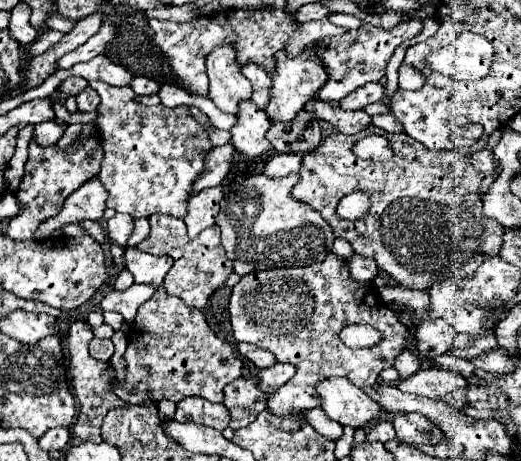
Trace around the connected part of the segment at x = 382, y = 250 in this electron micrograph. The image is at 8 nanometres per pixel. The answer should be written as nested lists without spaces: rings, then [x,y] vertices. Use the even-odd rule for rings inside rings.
[[[371,125],[359,135],[333,133],[323,139],[315,151],[303,157],[299,171],[301,181],[293,189],[293,197],[315,207],[323,215],[323,219],[333,227],[335,237],[349,241],[357,255],[373,257],[377,261],[379,271],[389,273],[397,283],[411,289],[427,291],[435,281],[453,279],[455,269],[459,265],[477,265],[477,261],[483,261],[483,255],[499,255],[503,227],[495,223],[495,219],[483,215],[483,203],[479,197],[483,173],[469,163],[469,155],[463,155],[459,151],[431,151],[409,135],[397,133],[397,143],[389,143],[393,149],[393,157],[389,161],[363,161],[353,155],[353,145],[371,133],[385,135],[383,129]],[[353,191],[367,191],[371,195],[371,207],[365,217],[357,221],[347,221],[337,215],[337,205],[341,197]]]

